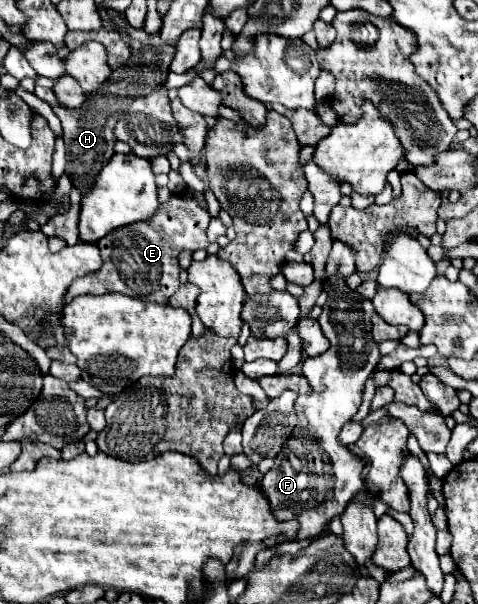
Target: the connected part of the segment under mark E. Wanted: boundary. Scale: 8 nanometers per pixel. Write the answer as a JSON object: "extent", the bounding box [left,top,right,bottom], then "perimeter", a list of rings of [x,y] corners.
{"extent":[66,190,210,304],"perimeter":[[[184,190],[184,194],[170,196],[166,204],[160,204],[156,214],[150,220],[142,220],[136,224],[128,224],[124,228],[116,228],[98,240],[98,248],[102,254],[102,268],[84,278],[74,280],[66,294],[66,302],[80,294],[126,294],[130,298],[140,298],[144,302],[168,304],[168,298],[178,290],[178,254],[182,250],[198,250],[208,246],[206,228],[210,224],[210,216],[206,208],[198,206],[194,200],[194,190]]]}

